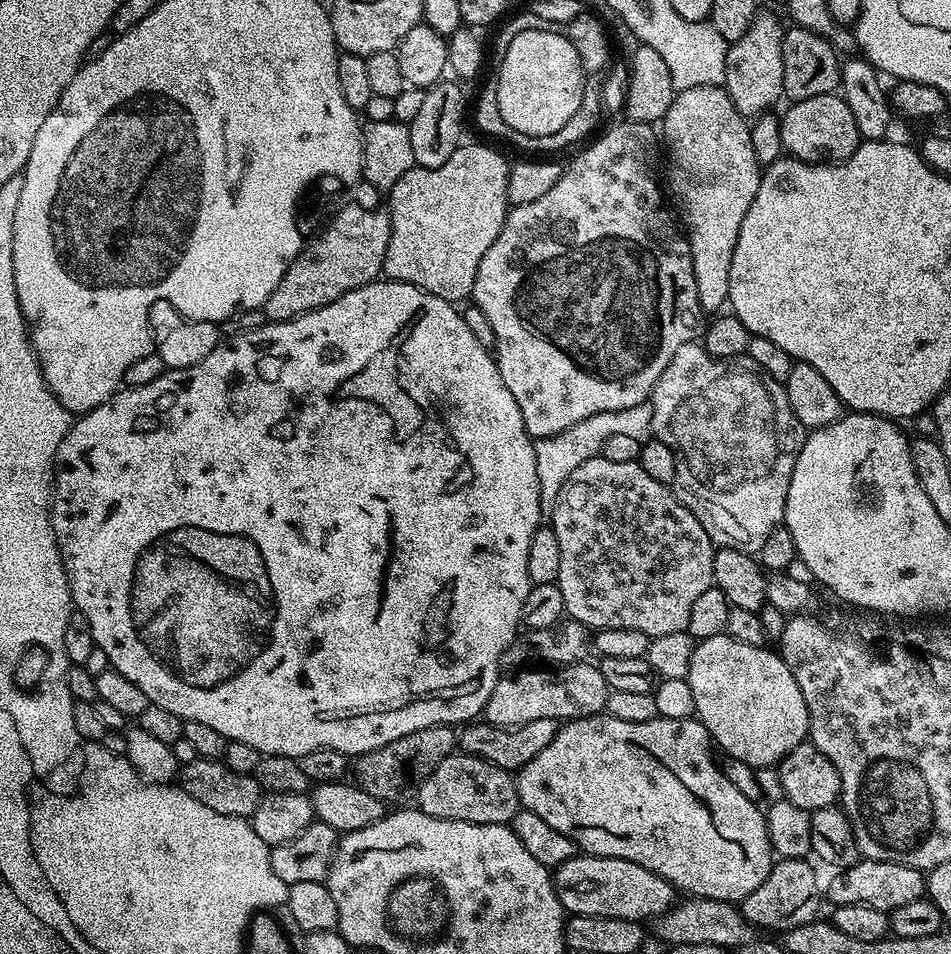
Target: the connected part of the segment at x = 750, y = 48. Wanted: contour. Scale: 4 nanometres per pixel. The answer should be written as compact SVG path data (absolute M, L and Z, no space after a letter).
M761 11L752 20L750 30L742 38L731 41L726 54L723 87L734 106L745 118L759 118L775 106L784 96L782 74L782 42L785 25L780 25L770 13Z

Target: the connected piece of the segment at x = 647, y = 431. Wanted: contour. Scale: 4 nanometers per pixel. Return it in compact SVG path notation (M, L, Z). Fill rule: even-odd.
M645 402L638 406L630 406L630 410L614 410L609 413L594 414L566 430L562 430L556 436L541 436L535 441L536 465L538 466L538 490L540 491L540 518L548 522L552 519L554 502L558 498L558 490L566 482L566 478L582 462L600 455L602 442L614 434L626 434L630 438L638 438L641 442L653 439L652 423L654 422L654 410L651 403ZM632 419L632 424L624 424ZM613 420L616 424L608 424Z

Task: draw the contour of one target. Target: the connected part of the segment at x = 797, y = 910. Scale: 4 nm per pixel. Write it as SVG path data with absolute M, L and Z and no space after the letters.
M783 858L777 859L772 865L770 874L766 878L766 882L762 882L762 886L758 886L758 890L754 890L754 894L750 894L744 900L739 901L738 907L740 913L748 919L748 923L755 926L757 929L763 930L765 933L783 934L789 932L796 926L808 924L811 920L817 919L820 908L820 900L816 897L816 872L808 865L807 859L803 860L786 860Z

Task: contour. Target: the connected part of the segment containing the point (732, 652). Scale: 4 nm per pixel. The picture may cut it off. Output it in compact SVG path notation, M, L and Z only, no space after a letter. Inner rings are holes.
M727 634L701 640L697 643L694 654L690 658L690 670L686 679L690 686L690 691L694 693L696 716L700 723L706 726L706 730L709 736L712 737L715 747L723 755L738 758L742 762L749 764L751 768L770 768L779 765L784 756L790 754L790 750L794 750L794 746L798 746L808 740L808 711L806 710L806 702L802 698L802 690L798 690L798 682L794 682L794 674L786 666L784 659L773 649L771 652L768 646L750 646L746 642L738 642Z

